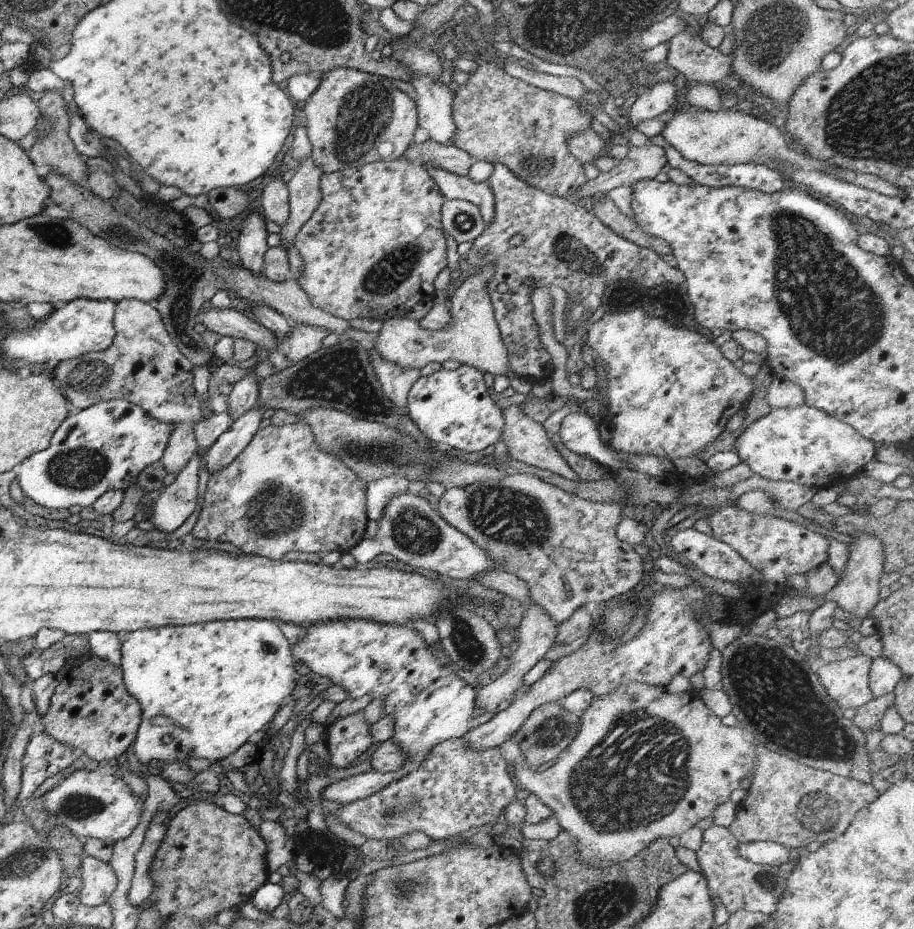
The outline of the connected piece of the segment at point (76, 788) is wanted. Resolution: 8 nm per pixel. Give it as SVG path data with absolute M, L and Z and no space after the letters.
M98 768L95 771L78 769L45 792L43 800L47 812L80 840L96 837L114 845L132 834L143 812L143 804L134 793L133 788L116 774L108 775Z

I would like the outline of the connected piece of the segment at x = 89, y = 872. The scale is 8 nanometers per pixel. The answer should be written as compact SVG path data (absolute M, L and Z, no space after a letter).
M83 855L78 874L82 890L77 896L89 907L106 903L118 886L118 878L110 863L90 855Z

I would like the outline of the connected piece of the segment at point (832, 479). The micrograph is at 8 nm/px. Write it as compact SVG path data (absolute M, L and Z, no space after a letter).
M806 403L795 407L778 407L749 424L747 429L734 441L733 450L741 462L766 480L792 481L801 485L814 486L817 489L842 486L852 477L857 477L865 470L866 464L875 458L877 447L849 424L840 422L827 412Z

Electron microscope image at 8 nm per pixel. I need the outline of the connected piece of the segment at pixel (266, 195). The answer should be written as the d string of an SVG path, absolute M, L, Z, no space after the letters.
M283 169L265 185L260 196L265 218L283 224L289 217L289 186L282 179Z

